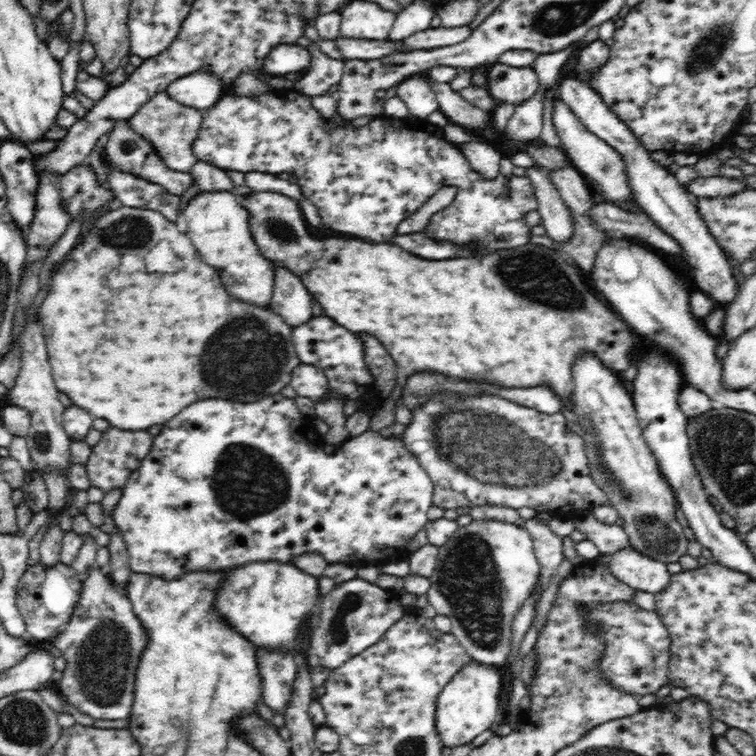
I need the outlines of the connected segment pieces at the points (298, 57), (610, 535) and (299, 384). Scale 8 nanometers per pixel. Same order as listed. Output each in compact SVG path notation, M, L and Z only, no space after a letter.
M278 44L269 52L263 62L264 74L286 77L297 73L302 75L310 66L310 53L299 45Z
M587 510L586 516L574 522L575 529L584 533L584 536L593 542L601 554L612 554L629 544L629 538L623 527L619 525L603 524Z
M300 363L292 372L290 386L297 396L318 401L328 392L328 378L320 367Z

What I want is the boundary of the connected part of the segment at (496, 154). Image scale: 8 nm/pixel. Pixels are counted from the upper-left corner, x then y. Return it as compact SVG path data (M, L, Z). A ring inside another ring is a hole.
M476 137L472 142L466 142L459 147L462 153L466 155L470 166L486 180L494 180L497 178L500 160L504 154L498 149L494 149L491 145L478 140Z

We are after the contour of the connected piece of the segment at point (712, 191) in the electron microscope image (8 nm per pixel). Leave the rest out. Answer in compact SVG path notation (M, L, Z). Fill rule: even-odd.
M713 176L710 178L698 177L686 188L694 198L726 198L734 196L742 190L748 190L748 185L742 179Z

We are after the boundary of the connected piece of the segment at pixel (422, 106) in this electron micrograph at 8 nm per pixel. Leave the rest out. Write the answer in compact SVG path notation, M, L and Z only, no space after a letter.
M425 72L417 73L396 85L396 96L406 103L409 116L426 121L430 114L441 110L434 91L429 86L432 81Z

